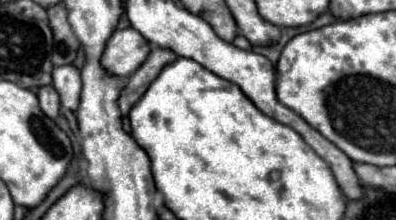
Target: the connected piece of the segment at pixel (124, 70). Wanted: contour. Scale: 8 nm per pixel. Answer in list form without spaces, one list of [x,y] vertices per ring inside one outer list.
[[[132,27],[114,31],[100,57],[100,65],[108,75],[126,79],[144,63],[148,51],[150,45]]]

